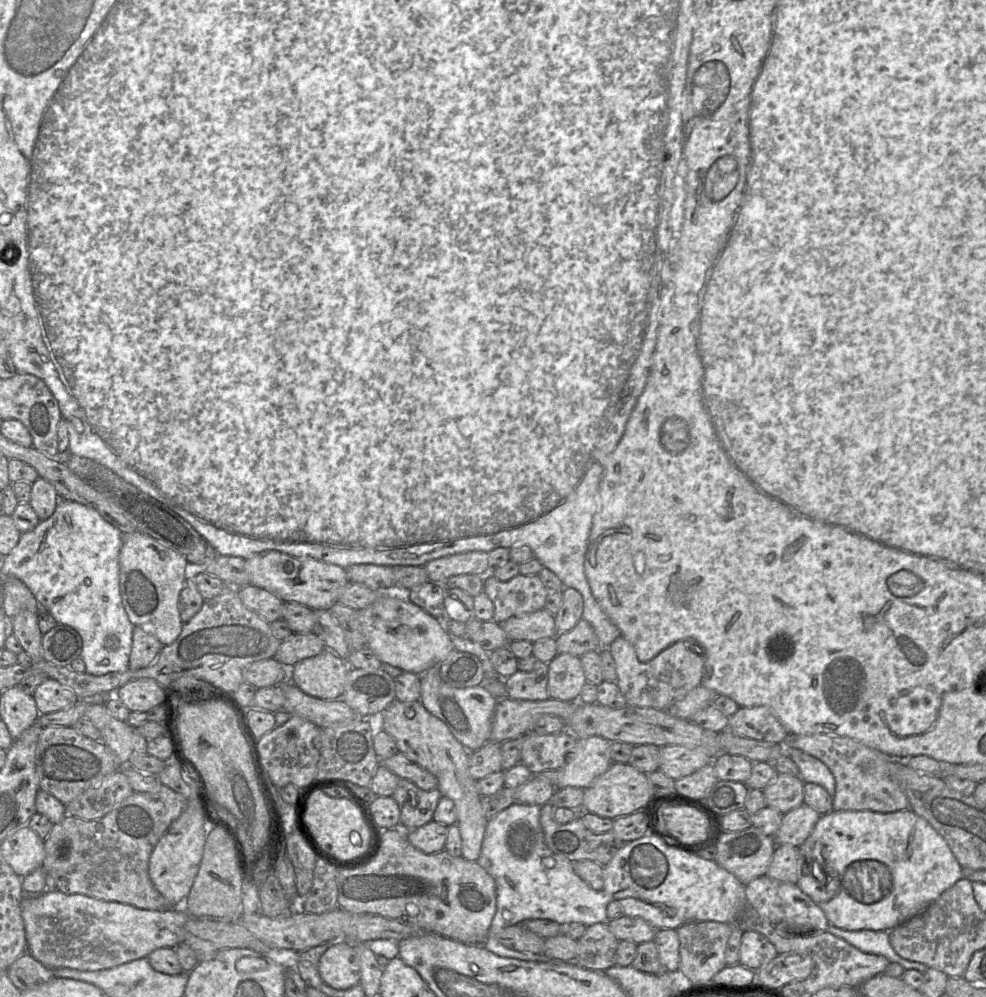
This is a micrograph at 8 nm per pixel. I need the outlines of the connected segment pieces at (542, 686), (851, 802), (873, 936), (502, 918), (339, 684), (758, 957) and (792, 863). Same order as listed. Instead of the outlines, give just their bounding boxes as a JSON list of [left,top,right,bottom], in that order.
[[504,660,550,701],[783,735,910,813],[826,925,928,973],[476,803,608,927],[289,649,349,700],[739,931,778,971],[766,844,801,884]]

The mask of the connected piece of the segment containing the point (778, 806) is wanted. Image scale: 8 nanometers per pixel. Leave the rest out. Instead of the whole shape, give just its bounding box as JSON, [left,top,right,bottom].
[762,774,804,815]

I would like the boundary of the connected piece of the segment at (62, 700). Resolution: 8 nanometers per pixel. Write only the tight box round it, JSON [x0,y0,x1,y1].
[32,679,79,715]

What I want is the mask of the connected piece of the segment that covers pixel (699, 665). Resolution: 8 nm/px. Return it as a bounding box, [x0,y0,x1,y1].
[608,636,704,710]

